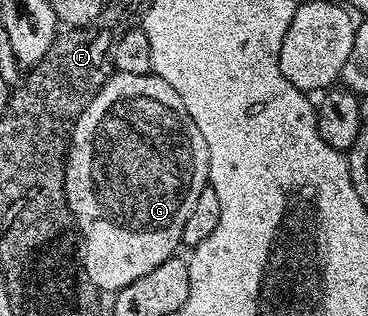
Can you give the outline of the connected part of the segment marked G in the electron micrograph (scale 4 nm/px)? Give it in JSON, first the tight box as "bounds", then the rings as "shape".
{"bounds":[65,72,209,291],"shape":[[[112,72],[111,78],[103,85],[103,90],[85,107],[85,111],[75,121],[75,130],[71,133],[71,143],[67,147],[67,166],[65,167],[65,195],[68,210],[73,218],[73,224],[79,230],[82,238],[83,267],[88,279],[100,291],[118,291],[129,287],[133,279],[141,279],[141,275],[149,275],[153,267],[161,267],[165,259],[176,256],[183,240],[185,219],[189,219],[193,207],[200,197],[201,191],[208,188],[209,182],[209,151],[205,147],[205,139],[201,139],[201,131],[197,123],[185,111],[185,103],[181,103],[181,95],[165,83],[165,79],[151,73],[145,75],[129,75],[128,73]]]}

